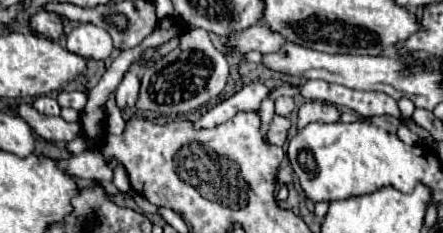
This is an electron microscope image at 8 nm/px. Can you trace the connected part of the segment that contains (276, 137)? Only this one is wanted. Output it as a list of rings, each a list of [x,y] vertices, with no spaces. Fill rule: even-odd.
[[[275,116],[269,124],[269,130],[267,130],[267,138],[271,144],[275,146],[283,146],[285,140],[287,140],[287,134],[289,134],[289,118],[285,116]]]

